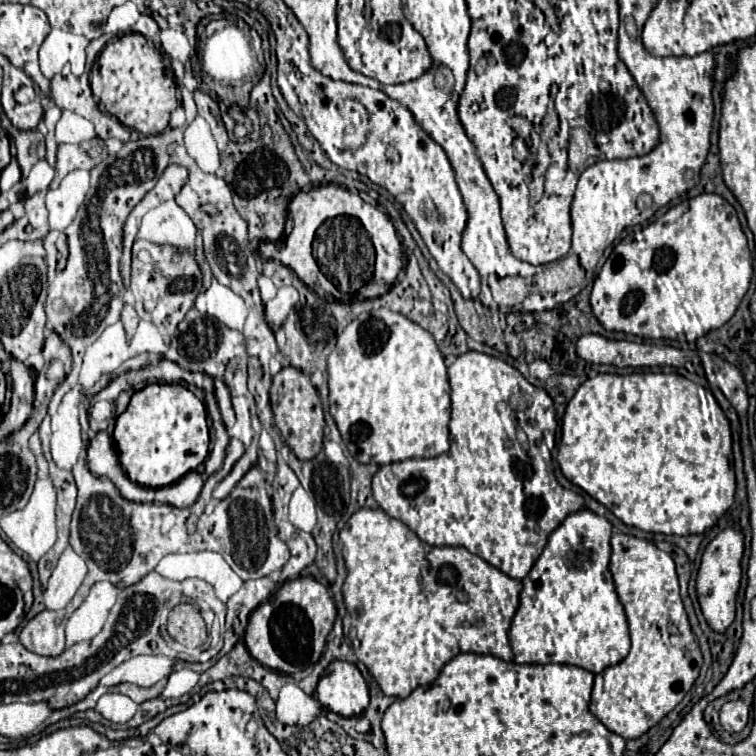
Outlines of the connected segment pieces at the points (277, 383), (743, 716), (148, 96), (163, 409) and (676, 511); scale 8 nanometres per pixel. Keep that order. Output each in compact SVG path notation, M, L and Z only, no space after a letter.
M282 368L272 382L270 390L270 404L274 412L276 428L282 432L284 442L288 448L296 454L298 460L312 460L322 450L322 438L324 438L324 412L322 402L312 386L310 378L296 368Z
M742 700L726 702L720 710L720 724L726 732L742 732L748 724L750 708Z
M128 34L104 46L90 70L90 88L108 114L146 136L160 134L168 126L170 114L178 108L176 82L166 72L160 50L142 34Z
M150 384L138 390L132 396L128 408L116 418L114 444L120 464L132 482L148 488L170 486L178 482L184 474L196 470L208 456L210 432L206 424L206 408L188 388L180 384Z
M644 372L642 374L597 374L588 378L574 398L566 406L566 414L562 420L562 440L558 448L558 464L562 474L600 504L604 504L616 518L620 518L628 526L636 526L646 532L662 532L662 534L676 534L676 536L690 536L702 534L712 528L718 518L732 506L734 490L736 490L736 476L734 476L734 460L732 453L731 426L726 415L717 403L712 393L699 384L686 380L677 373Z

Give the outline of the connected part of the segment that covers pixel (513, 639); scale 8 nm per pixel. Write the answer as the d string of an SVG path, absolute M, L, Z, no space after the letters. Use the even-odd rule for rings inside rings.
M582 508L578 510L576 514L570 514L548 538L548 544L544 548L544 552L540 554L540 558L536 560L536 564L532 566L530 574L522 580L524 588L520 592L520 606L516 610L516 616L512 620L512 626L510 626L510 646L512 646L512 652L514 652L514 662L518 664L550 664L550 662L556 662L556 664L572 664L572 666L578 666L578 668L584 668L592 674L600 674L602 670L606 670L608 666L614 666L618 662L622 662L628 652L630 652L630 632L628 632L628 620L626 620L626 614L624 614L624 608L618 600L618 594L616 594L616 588L614 588L614 580L612 580L612 574L608 570L608 562L610 562L610 556L612 556L612 546L610 546L610 538L612 538L612 524L604 518L604 516L598 516L594 514L592 510L588 508Z

